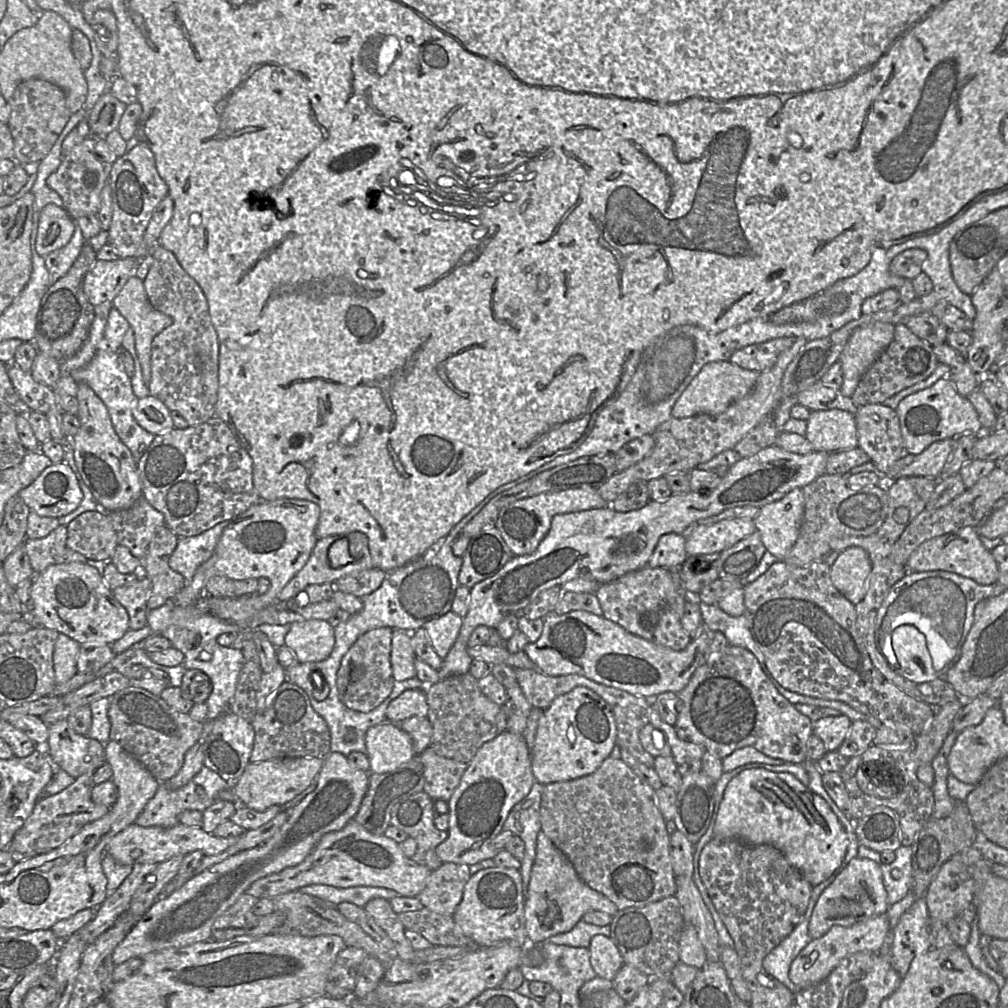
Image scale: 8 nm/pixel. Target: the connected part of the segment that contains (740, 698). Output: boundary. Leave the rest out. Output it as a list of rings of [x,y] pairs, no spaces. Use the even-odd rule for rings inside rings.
[[[728,645],[721,652],[712,656],[707,656],[706,652],[706,660],[696,668],[687,685],[677,693],[676,710],[677,720],[674,728],[677,736],[681,740],[692,742],[704,747],[706,751],[720,759],[727,757],[735,750],[751,746],[769,757],[785,760],[787,762],[785,764],[800,764],[807,760],[807,745],[810,737],[813,735],[814,722],[808,716],[799,712],[792,703],[780,694],[771,679],[763,671],[757,658],[749,650],[743,647]]]

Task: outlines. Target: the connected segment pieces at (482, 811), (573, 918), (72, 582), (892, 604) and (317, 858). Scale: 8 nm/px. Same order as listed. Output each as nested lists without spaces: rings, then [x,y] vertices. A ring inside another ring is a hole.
[[[507,730],[485,742],[468,764],[449,804],[449,835],[436,848],[436,854],[444,862],[473,865],[485,859],[493,859],[500,850],[492,846],[492,840],[502,831],[512,808],[530,792],[535,777],[531,767],[530,749],[523,734]]]
[[[540,830],[524,906],[528,942],[537,946],[554,935],[570,931],[589,911],[600,911],[613,916],[618,909],[607,897],[580,879],[568,858]]]
[[[84,563],[52,565],[35,574],[30,600],[34,627],[56,630],[81,645],[111,645],[130,629],[127,610],[115,599],[102,574]]]
[[[942,570],[908,571],[891,587],[877,612],[877,646],[888,665],[896,673],[910,680],[911,670],[902,655],[901,660],[897,657],[892,647],[891,635],[900,626],[913,625],[925,635],[933,669],[944,675],[960,657],[961,647],[973,624],[975,606],[984,599],[1001,594],[1005,589],[1007,588],[998,582],[981,585],[970,578]]]
[[[352,819],[342,829],[325,834],[300,864],[256,880],[246,893],[258,899],[273,899],[304,886],[324,884],[338,888],[384,887],[394,890],[398,896],[416,897],[425,888],[431,872],[428,867],[405,856],[396,841],[384,834],[372,834]]]

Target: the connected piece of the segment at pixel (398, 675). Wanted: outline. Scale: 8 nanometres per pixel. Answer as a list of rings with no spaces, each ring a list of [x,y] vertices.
[[[393,629],[390,661],[395,681],[416,677],[413,631]]]

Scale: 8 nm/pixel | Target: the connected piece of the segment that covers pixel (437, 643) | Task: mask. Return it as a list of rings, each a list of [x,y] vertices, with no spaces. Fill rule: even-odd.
[[[450,610],[440,618],[431,620],[422,626],[436,653],[442,659],[455,643],[462,624],[463,618]]]

